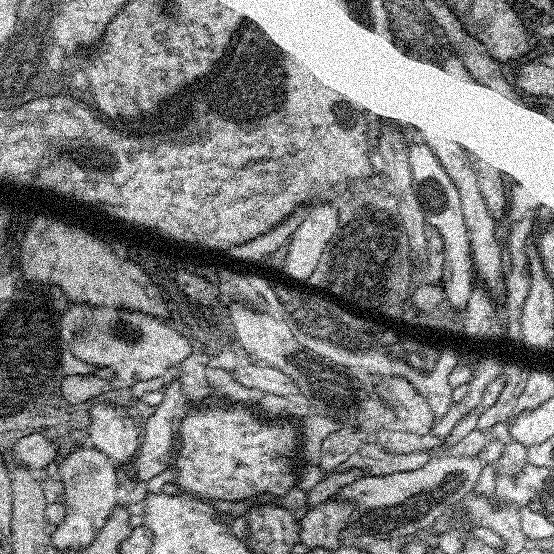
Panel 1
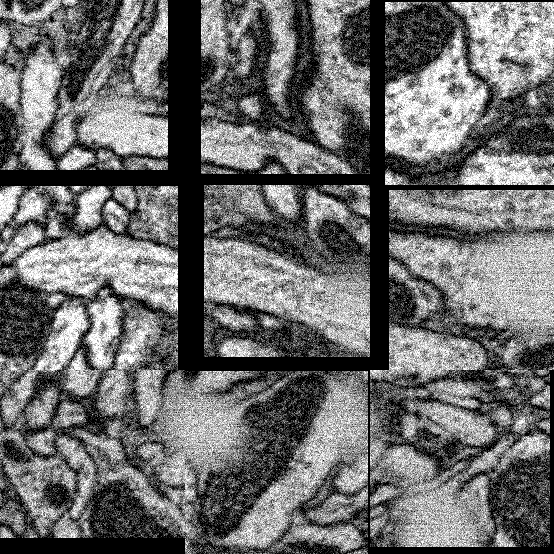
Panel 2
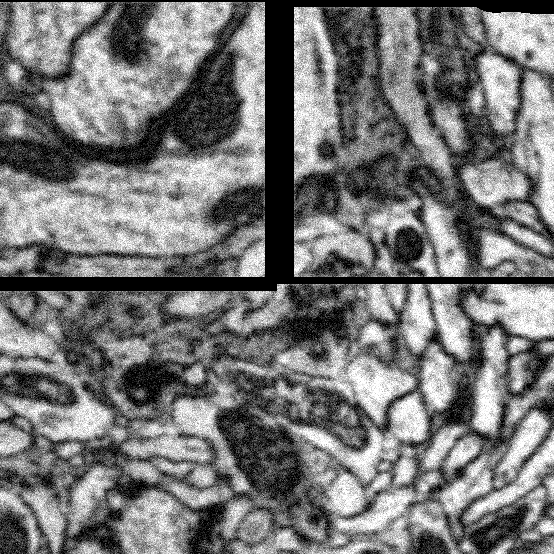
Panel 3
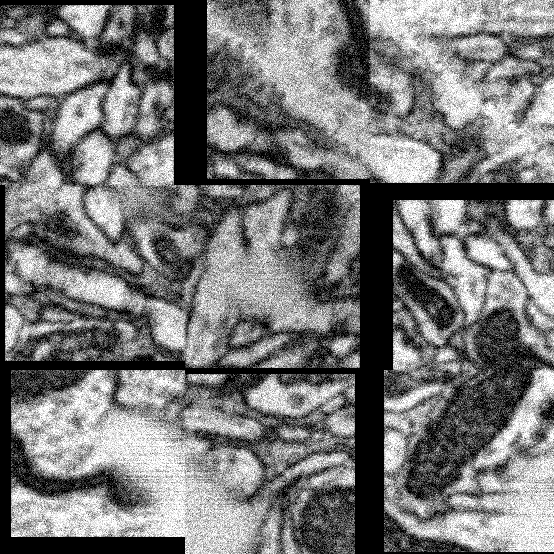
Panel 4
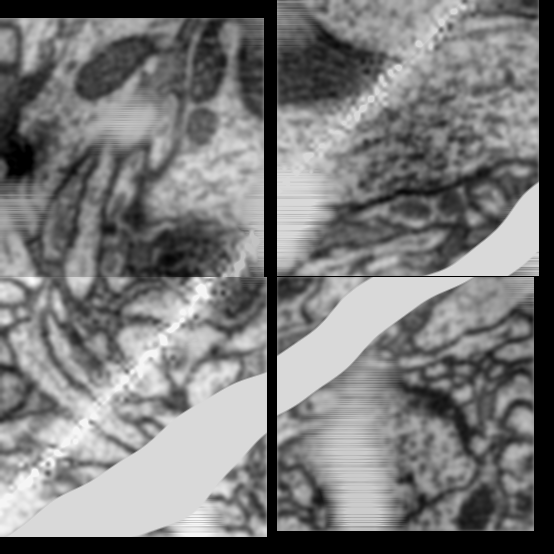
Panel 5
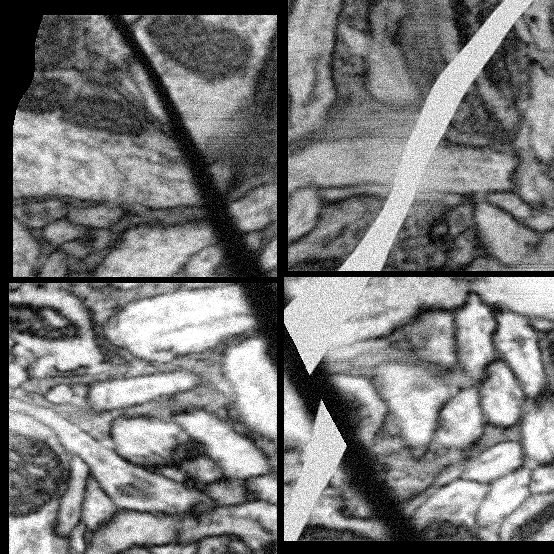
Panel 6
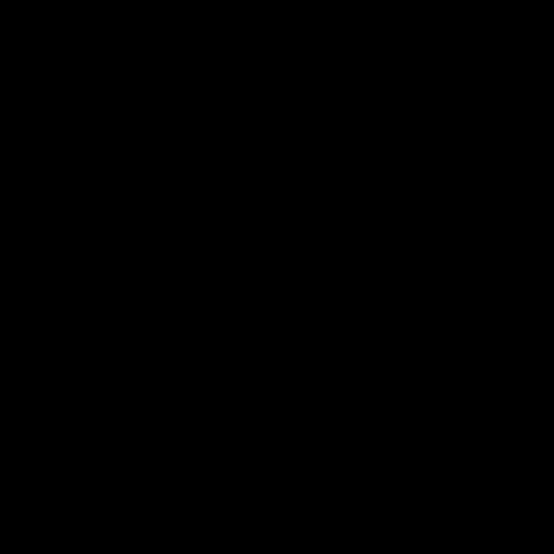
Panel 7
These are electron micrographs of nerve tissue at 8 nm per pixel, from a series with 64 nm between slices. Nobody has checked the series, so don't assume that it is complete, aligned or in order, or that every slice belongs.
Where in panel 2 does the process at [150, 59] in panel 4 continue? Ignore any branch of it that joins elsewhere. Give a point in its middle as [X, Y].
[116, 217]

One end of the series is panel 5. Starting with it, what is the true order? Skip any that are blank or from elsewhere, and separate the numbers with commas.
5, 1, 3, 4, 6, 2

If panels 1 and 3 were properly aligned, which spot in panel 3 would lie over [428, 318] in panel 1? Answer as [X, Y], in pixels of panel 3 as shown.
[384, 346]

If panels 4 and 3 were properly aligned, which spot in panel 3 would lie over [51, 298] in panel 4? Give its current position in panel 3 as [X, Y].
[321, 348]

